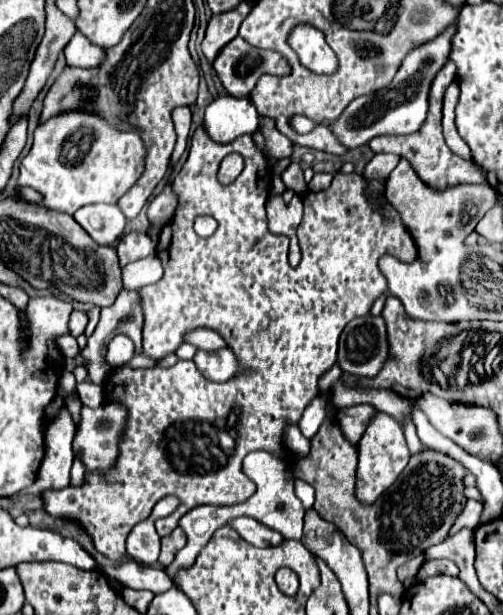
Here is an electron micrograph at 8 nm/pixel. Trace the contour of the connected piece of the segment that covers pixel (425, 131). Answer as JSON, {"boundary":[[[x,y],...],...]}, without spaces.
{"boundary":[[[448,61],[436,73],[436,79],[432,79],[432,91],[428,93],[428,119],[424,121],[424,127],[420,127],[420,131],[416,131],[412,135],[378,135],[368,143],[374,153],[396,153],[398,157],[406,157],[412,163],[412,167],[416,169],[416,173],[420,175],[420,179],[436,189],[456,185],[456,183],[484,183],[486,181],[480,167],[476,163],[468,163],[466,159],[452,153],[442,137],[442,125],[440,125],[442,95],[444,95],[444,89],[454,81],[454,77],[456,77],[456,67],[454,67],[454,63]]]}

